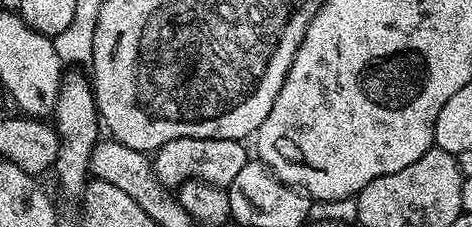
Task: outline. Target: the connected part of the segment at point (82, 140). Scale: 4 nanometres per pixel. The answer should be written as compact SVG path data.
M63 72L56 107L52 114L52 124L60 138L58 158L54 160L52 173L53 176L58 176L58 185L62 188L63 195L74 199L81 198L86 187L90 172L90 151L100 140L100 118L94 98L94 87L91 78L82 73L85 72Z

